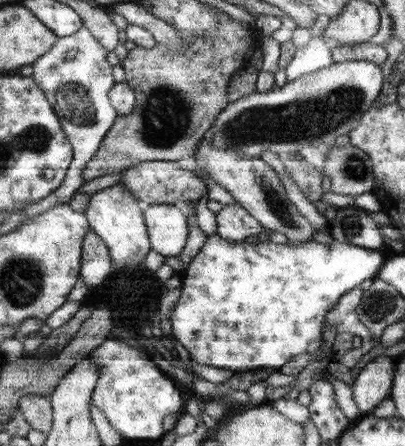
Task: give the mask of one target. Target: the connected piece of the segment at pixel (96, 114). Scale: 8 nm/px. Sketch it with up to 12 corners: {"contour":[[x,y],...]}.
{"contour":[[81,27],[33,63],[75,157],[22,223],[69,203],[119,117],[107,48]]}

